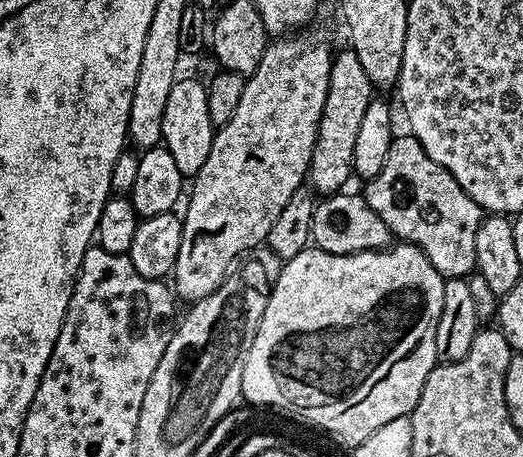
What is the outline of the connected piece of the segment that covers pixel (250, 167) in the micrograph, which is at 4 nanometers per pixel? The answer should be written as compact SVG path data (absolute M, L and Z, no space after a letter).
M319 33L291 36L280 36L268 44L257 71L247 77L237 111L233 111L233 119L216 128L215 138L209 147L209 159L205 159L201 171L190 182L187 213L182 214L181 251L177 251L173 274L173 293L180 302L194 303L213 295L236 262L244 256L242 253L266 242L269 227L277 223L277 215L281 215L293 191L304 188L308 180L317 127L321 123L321 111L325 111L329 91L333 48Z

